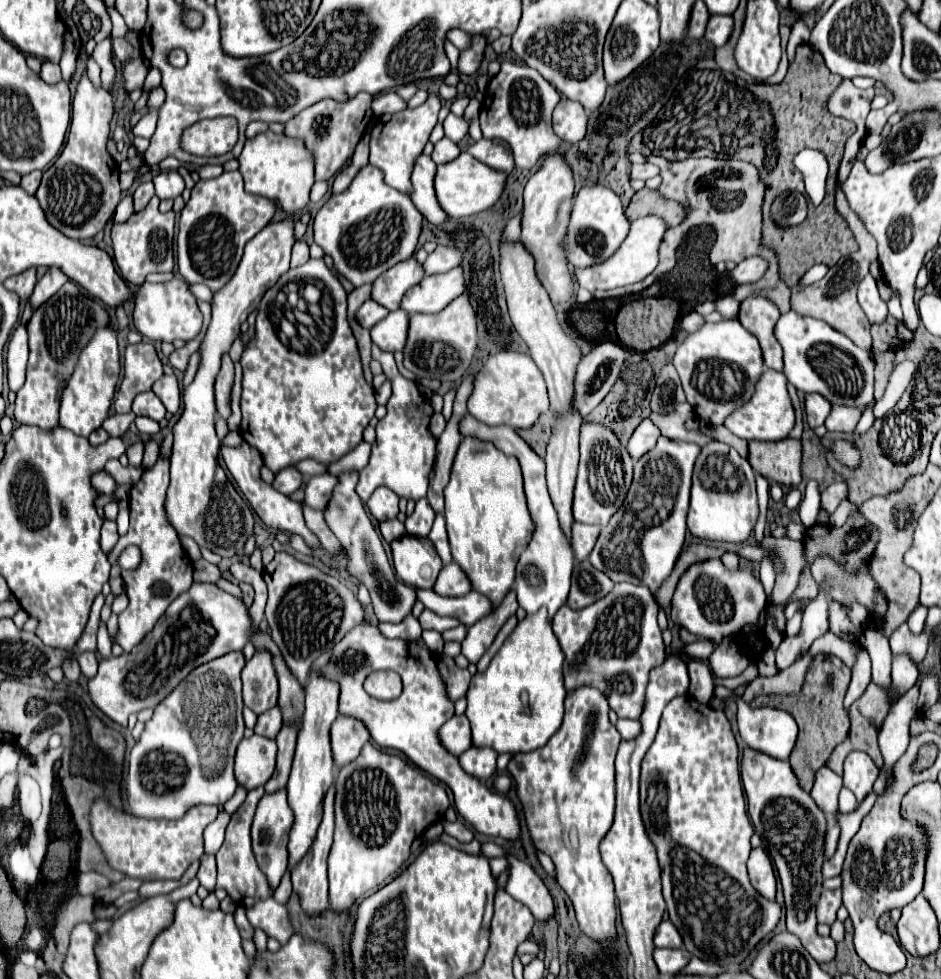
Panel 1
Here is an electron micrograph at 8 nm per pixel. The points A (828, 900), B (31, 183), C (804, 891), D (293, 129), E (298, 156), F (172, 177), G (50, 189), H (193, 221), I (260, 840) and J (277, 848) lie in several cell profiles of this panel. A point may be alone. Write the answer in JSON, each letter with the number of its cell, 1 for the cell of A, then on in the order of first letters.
{"A":1,"B":2,"C":3,"D":4,"E":5,"F":6,"G":7,"H":8,"I":9,"J":9}

